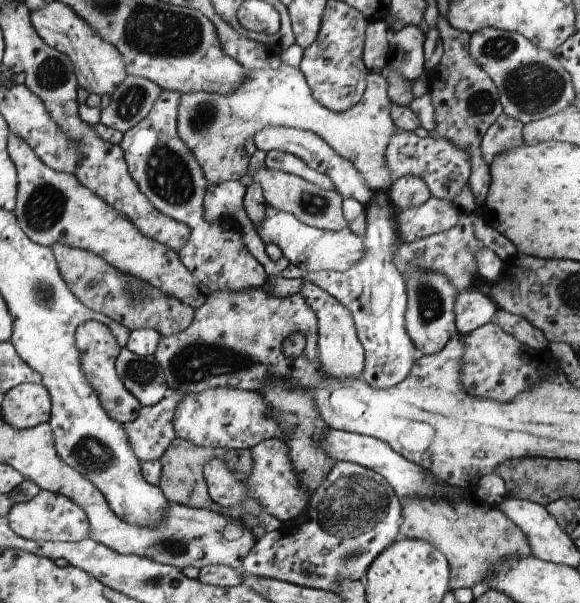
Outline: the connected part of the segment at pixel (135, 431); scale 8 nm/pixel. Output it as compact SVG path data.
M170 391L159 404L155 406L140 408L140 414L136 420L124 424L124 429L128 432L128 441L132 444L132 449L135 450L136 457L141 462L160 460L162 456L171 447L172 440L176 438L175 425L172 420L176 416L176 406L180 400L184 400L186 394L182 392Z

